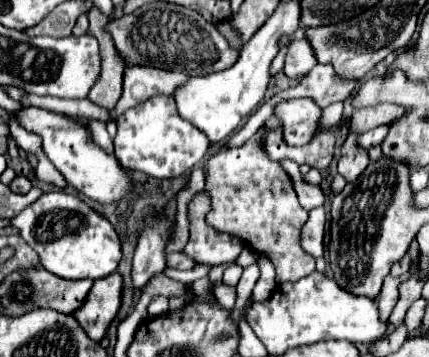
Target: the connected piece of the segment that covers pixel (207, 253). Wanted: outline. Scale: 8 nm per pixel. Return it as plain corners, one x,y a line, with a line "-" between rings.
199,192
195,200
189,204
189,222
191,236
185,248
185,254
193,256
199,264
231,264
241,254
243,244
235,236
217,232
205,222
205,214
209,210
209,198

